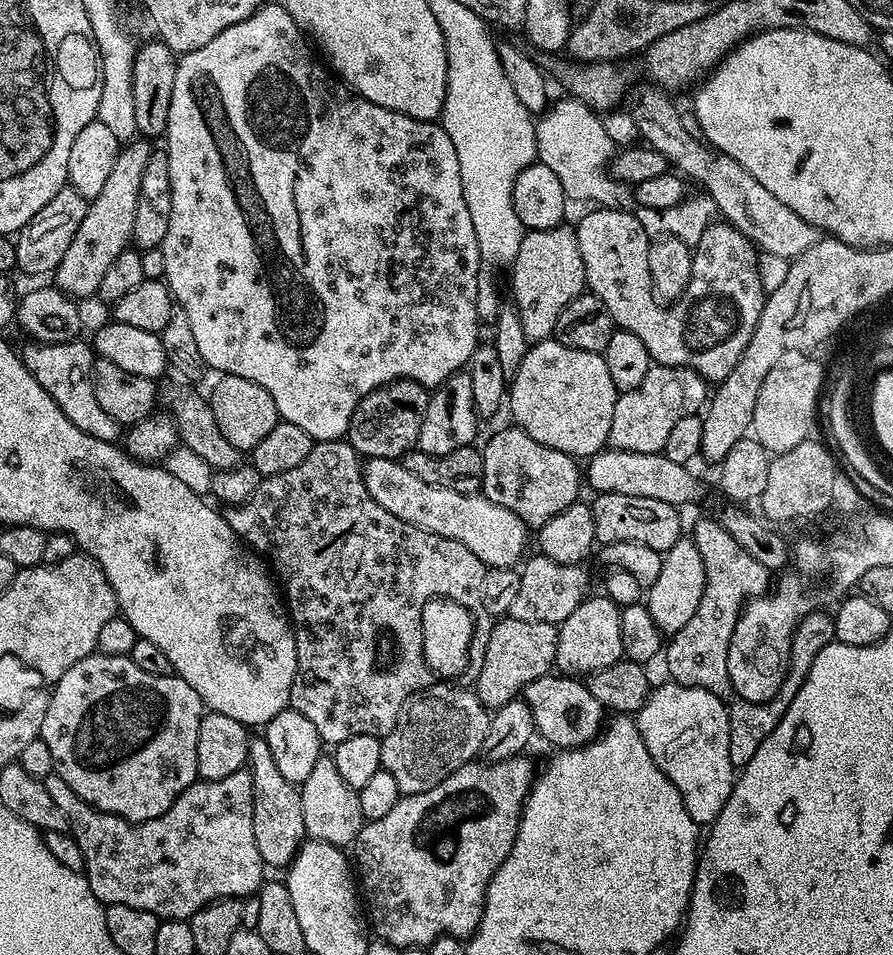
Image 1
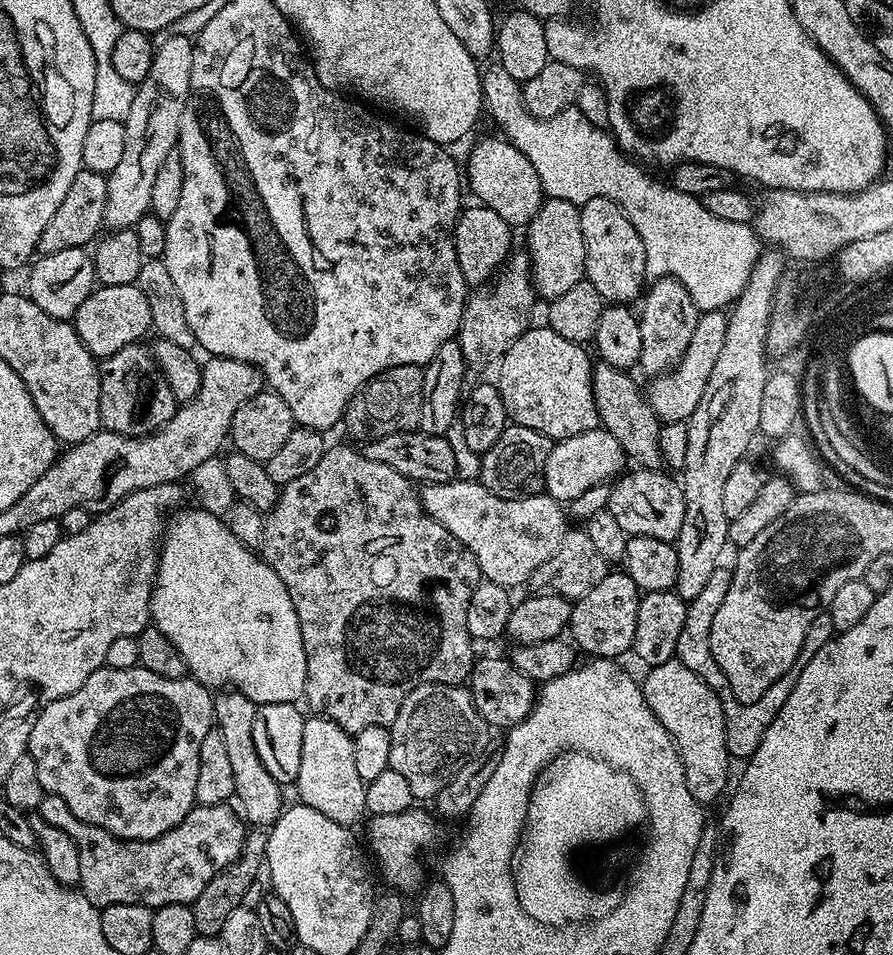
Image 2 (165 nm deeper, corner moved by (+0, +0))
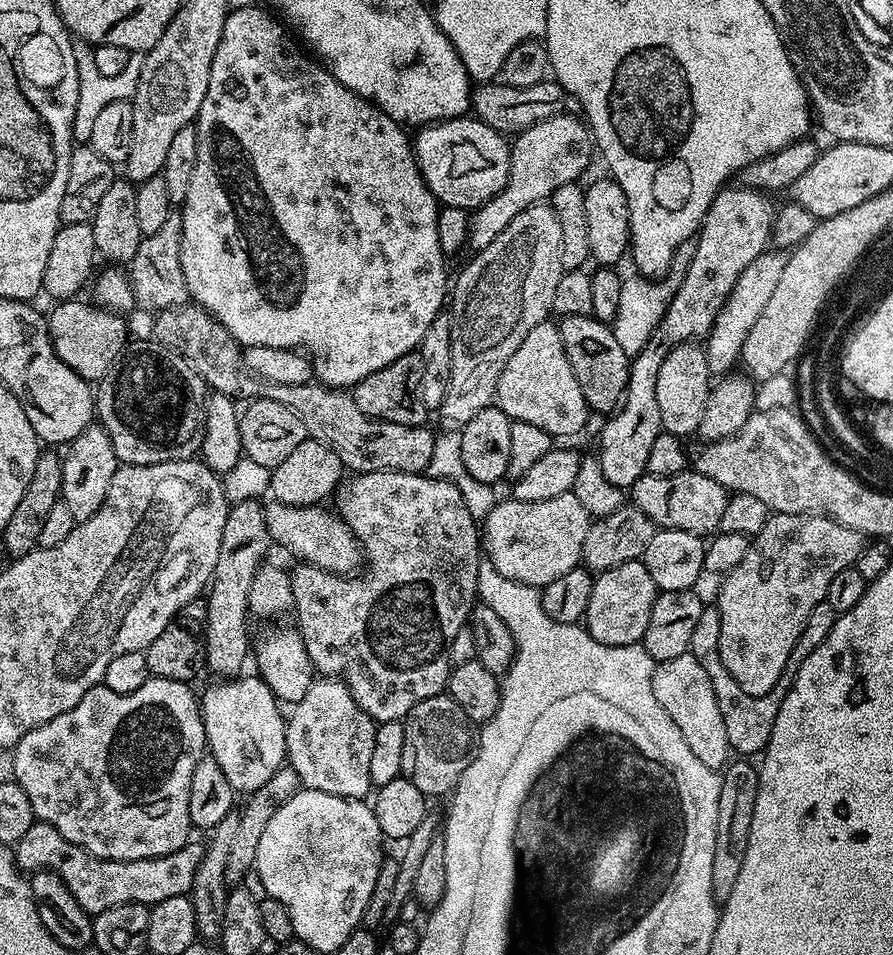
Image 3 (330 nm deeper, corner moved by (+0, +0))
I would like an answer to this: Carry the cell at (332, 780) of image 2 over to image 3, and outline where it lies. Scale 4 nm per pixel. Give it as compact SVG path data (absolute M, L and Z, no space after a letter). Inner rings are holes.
M339 678L313 679L306 698L291 709L286 720L287 763L298 774L301 785L310 790L322 790L322 794L334 794L347 800L364 800L373 791L370 778L370 758L374 755L374 738L377 721L372 720L358 706L352 691Z

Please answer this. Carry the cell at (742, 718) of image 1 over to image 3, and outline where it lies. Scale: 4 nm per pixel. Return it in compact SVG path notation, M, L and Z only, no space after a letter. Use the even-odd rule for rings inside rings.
M826 602L814 606L810 618L806 622L803 640L794 642L794 650L786 662L786 670L782 670L782 678L770 690L770 694L765 696L751 696L730 678L730 670L722 666L720 657L720 647L718 638L720 637L720 612L714 606L705 606L702 610L702 618L698 618L698 627L694 630L694 638L690 638L690 651L694 658L698 658L698 663L702 665L702 670L706 670L706 678L710 678L710 686L714 686L714 698L718 698L718 710L722 710L722 722L726 722L726 738L728 739L729 749L737 757L752 758L752 755L763 753L768 746L768 739L774 730L774 718L778 718L778 710L790 690L794 686L794 678L798 678L798 670L802 670L802 662L822 646L826 634L834 626L837 612Z

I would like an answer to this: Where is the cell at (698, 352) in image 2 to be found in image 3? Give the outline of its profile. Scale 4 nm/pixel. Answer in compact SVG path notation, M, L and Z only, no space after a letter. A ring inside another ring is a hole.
M766 250L742 274L738 274L738 282L734 282L734 290L726 298L726 302L720 307L720 313L716 315L716 321L712 331L706 337L706 355L708 357L708 369L714 374L728 374L737 367L740 361L740 351L746 342L746 334L750 334L750 326L758 322L762 309L766 302L774 295L778 287L778 278L782 278L785 257L776 250Z

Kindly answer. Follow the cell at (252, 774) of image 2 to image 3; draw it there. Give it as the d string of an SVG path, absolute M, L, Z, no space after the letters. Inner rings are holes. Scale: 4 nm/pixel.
M259 499L238 501L228 509L226 526L222 530L222 546L218 546L218 562L214 566L214 574L210 581L210 587L206 592L208 606L208 624L204 627L204 654L206 668L216 678L236 678L245 671L244 663L250 660L250 636L248 640L248 599L250 590L254 586L254 574L259 570L264 556L270 549L268 531L266 530L266 518L264 517L264 504Z

